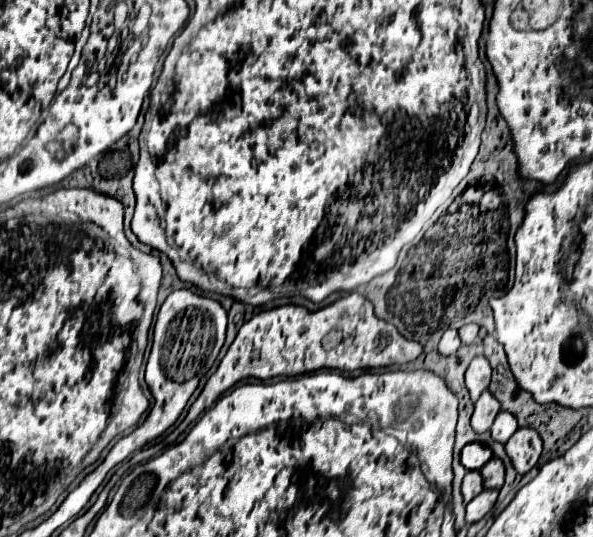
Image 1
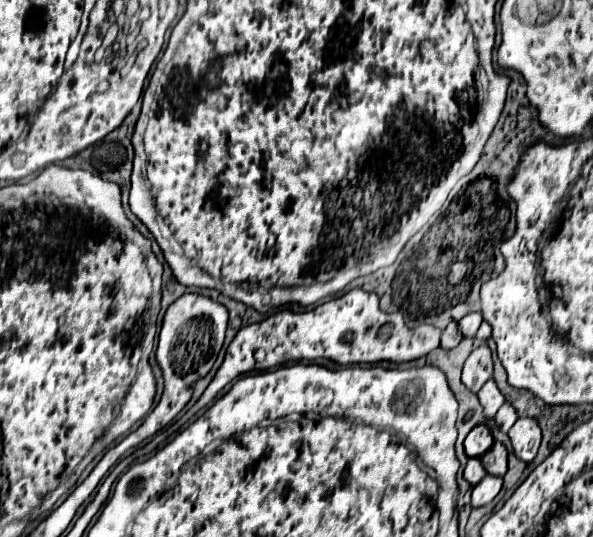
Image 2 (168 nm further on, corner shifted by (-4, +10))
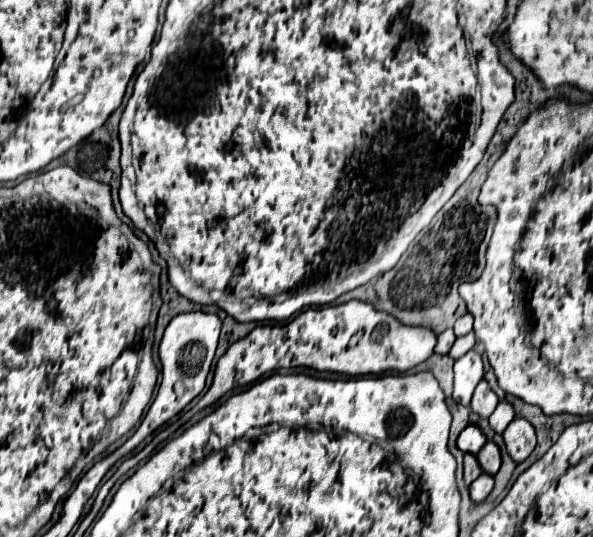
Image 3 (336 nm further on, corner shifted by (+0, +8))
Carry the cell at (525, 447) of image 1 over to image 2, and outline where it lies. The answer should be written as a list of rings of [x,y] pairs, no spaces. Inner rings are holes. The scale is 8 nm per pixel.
[[[518,418],[516,424],[510,428],[508,436],[512,442],[514,454],[526,464],[530,464],[536,458],[538,446],[542,442],[542,430],[538,422],[534,418]]]

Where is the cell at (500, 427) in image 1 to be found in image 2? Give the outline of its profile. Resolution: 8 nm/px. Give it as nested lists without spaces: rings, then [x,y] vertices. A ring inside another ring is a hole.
[[[504,402],[502,408],[496,412],[494,420],[496,420],[496,424],[500,426],[502,432],[508,432],[512,428],[512,424],[518,420],[518,414],[516,414],[516,410],[514,410],[514,406],[510,402]]]

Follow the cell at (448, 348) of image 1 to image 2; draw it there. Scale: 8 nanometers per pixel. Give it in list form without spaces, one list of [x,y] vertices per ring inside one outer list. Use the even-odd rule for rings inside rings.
[[[450,322],[450,324],[446,326],[446,330],[442,332],[442,342],[440,342],[440,346],[446,348],[446,350],[450,350],[450,348],[458,346],[460,340],[462,340],[462,332],[460,332],[460,328],[458,328],[458,322]]]

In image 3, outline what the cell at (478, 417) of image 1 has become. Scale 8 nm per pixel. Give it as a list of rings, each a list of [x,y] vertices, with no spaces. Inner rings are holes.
[[[480,380],[480,384],[476,386],[476,392],[472,396],[470,410],[476,412],[482,418],[488,418],[494,412],[496,406],[498,406],[498,396],[490,390],[490,386],[488,386],[486,380]]]

